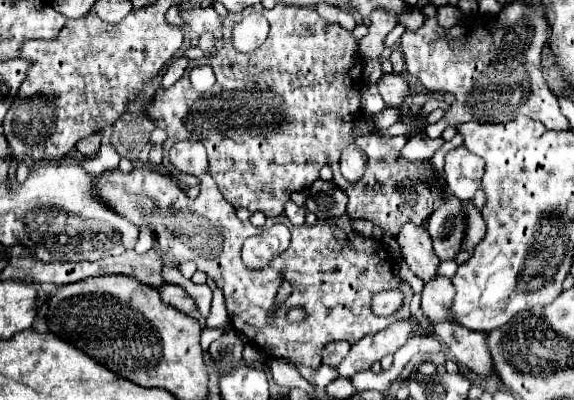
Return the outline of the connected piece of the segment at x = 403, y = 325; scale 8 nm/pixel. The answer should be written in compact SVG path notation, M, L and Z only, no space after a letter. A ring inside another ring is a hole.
M405 318L405 320L395 320L391 326L387 326L377 334L369 334L361 338L357 344L351 346L351 352L339 364L339 374L347 378L353 376L355 372L369 370L373 362L381 360L387 354L395 354L415 332L429 332L429 328L423 328L413 318Z

